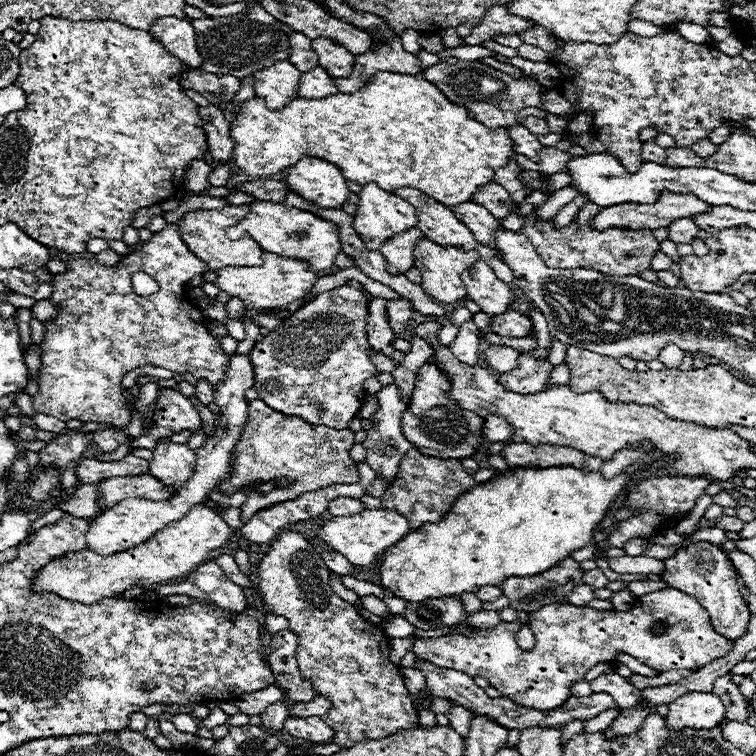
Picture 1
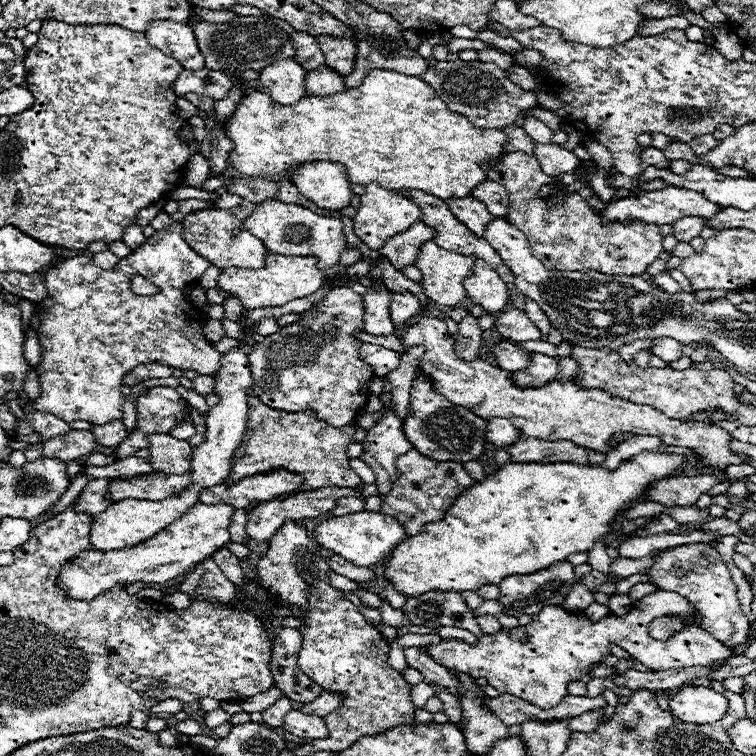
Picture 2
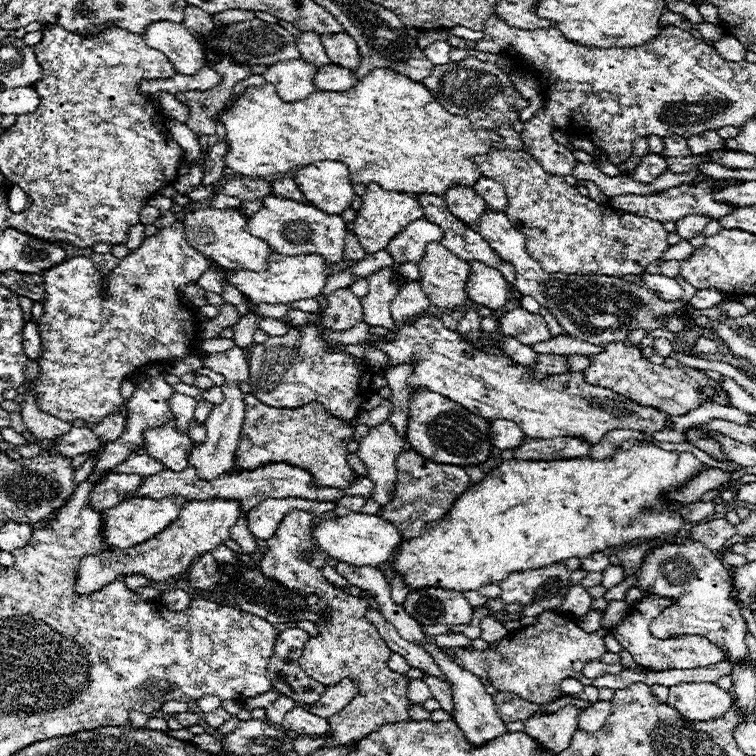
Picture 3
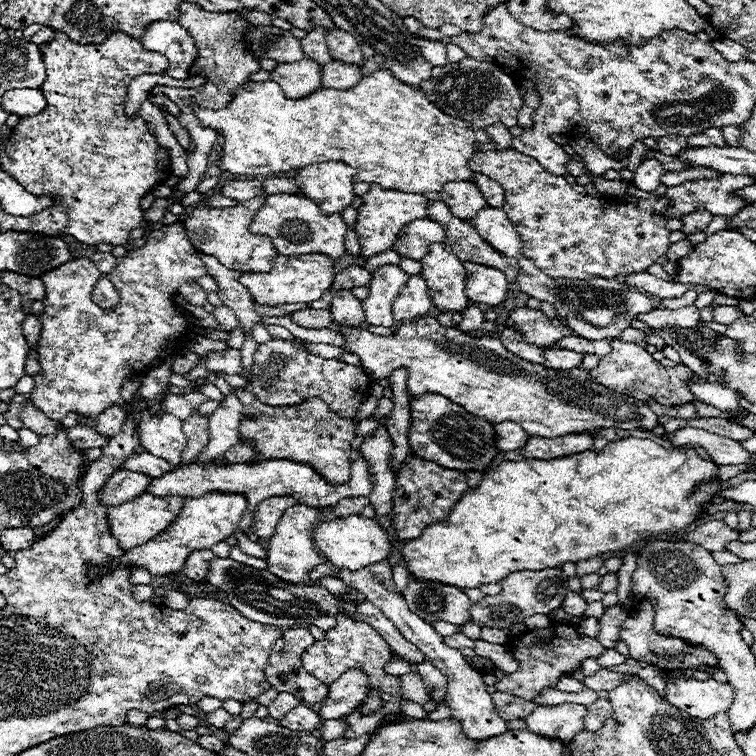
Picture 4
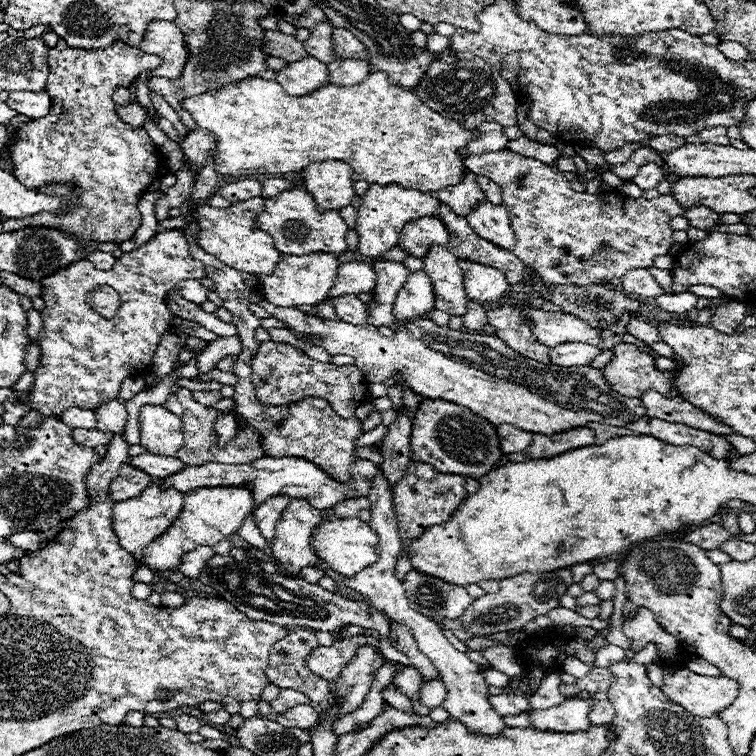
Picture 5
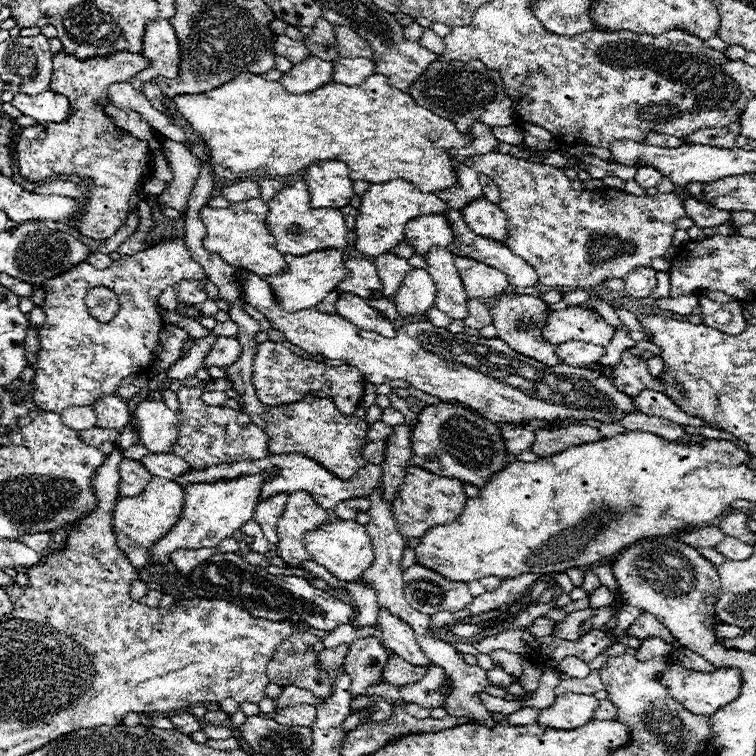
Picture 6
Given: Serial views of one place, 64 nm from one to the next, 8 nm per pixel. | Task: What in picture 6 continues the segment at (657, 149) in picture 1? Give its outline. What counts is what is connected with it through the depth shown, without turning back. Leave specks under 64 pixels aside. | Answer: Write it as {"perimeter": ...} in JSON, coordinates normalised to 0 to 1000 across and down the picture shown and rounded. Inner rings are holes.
{"perimeter":[[[849,220],[849,222],[844,222],[844,230],[841,230],[839,238],[841,238],[849,249],[868,249],[870,241],[873,241],[873,235],[876,235],[876,230],[868,228],[865,220]]]}

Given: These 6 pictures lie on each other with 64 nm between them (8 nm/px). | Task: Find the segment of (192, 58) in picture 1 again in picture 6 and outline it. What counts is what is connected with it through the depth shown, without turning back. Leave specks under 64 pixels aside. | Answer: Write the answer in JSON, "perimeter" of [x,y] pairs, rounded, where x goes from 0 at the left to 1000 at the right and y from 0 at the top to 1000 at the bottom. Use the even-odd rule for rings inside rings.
{"perimeter":[[[212,24],[212,26],[196,29],[188,71],[201,82],[196,90],[190,90],[175,103],[175,114],[180,114],[180,119],[185,119],[193,108],[198,108],[206,101],[217,101],[217,103],[235,101],[238,61],[235,61],[233,42],[222,26]]]}

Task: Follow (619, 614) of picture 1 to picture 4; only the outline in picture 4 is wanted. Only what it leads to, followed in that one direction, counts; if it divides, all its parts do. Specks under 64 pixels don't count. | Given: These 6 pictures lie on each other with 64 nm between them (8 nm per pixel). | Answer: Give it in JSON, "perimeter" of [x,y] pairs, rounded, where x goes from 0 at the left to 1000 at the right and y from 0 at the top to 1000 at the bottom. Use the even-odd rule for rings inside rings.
{"perimeter":[[[847,796],[844,804],[839,807],[839,812],[831,815],[820,828],[817,841],[831,854],[833,868],[839,873],[862,878],[862,881],[868,881],[873,886],[910,886],[910,884],[923,884],[929,878],[937,878],[937,881],[950,878],[950,870],[926,852],[913,852],[913,849],[907,849],[902,844],[886,844],[886,841],[868,839],[862,823],[865,823],[865,802],[860,802],[860,796]],[[728,820],[728,825],[722,831],[701,833],[696,839],[690,839],[685,847],[680,847],[675,852],[675,862],[677,862],[680,873],[685,876],[685,886],[680,892],[664,889],[661,884],[656,884],[656,878],[651,873],[638,870],[638,868],[619,870],[619,878],[630,881],[630,886],[635,886],[635,892],[653,892],[656,913],[667,913],[672,918],[688,918],[688,923],[706,926],[720,910],[733,910],[746,892],[757,892],[765,881],[770,881],[770,876],[775,870],[791,870],[799,862],[799,857],[794,854],[791,844],[767,841],[759,828]]]}

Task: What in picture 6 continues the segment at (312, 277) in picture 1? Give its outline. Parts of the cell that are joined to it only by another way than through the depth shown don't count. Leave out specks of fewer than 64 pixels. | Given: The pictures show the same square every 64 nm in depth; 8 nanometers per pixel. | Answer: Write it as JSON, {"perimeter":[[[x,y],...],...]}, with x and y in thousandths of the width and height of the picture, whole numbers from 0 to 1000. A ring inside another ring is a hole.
{"perimeter":[[[423,331],[423,333],[410,333],[405,339],[376,339],[376,344],[381,347],[376,360],[354,365],[349,370],[365,389],[365,399],[370,399],[370,405],[384,413],[415,407],[447,378],[452,368],[460,365],[450,331]]]}

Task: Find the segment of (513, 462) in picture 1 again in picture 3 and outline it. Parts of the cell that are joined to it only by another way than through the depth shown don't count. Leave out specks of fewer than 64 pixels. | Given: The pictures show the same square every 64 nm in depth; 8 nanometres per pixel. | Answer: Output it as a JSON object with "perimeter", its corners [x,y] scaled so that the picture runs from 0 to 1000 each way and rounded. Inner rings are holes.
{"perimeter":[[[696,579],[693,587],[680,593],[683,608],[749,608],[780,603],[780,587],[767,579]]]}

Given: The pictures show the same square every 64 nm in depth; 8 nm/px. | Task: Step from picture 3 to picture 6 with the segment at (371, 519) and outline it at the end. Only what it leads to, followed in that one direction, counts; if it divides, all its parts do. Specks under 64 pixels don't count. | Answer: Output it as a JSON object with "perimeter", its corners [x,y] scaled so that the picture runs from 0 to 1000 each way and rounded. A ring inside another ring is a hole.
{"perimeter":[[[447,688],[442,693],[429,693],[421,701],[407,704],[402,714],[413,741],[429,749],[439,762],[444,762],[452,770],[468,770],[495,743],[492,712],[484,704],[484,696],[474,693],[471,688]]]}

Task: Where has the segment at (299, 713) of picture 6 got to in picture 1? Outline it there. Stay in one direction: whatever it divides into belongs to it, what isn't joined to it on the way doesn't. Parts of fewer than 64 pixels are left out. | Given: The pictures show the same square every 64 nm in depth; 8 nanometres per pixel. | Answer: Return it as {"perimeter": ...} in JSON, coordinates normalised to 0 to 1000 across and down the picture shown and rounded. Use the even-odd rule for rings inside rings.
{"perimeter":[[[410,947],[410,950],[378,950],[376,963],[381,966],[381,971],[415,981],[415,984],[434,984],[442,974],[442,966],[434,963],[434,958],[429,958],[426,950]]]}

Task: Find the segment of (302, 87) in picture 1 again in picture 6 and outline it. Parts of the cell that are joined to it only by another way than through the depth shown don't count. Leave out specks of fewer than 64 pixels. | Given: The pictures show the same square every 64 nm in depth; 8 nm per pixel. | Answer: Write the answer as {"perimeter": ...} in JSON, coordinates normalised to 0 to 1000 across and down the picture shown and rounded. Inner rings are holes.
{"perimeter":[[[444,77],[442,79],[442,108],[455,114],[474,114],[495,98],[495,82],[487,77]]]}

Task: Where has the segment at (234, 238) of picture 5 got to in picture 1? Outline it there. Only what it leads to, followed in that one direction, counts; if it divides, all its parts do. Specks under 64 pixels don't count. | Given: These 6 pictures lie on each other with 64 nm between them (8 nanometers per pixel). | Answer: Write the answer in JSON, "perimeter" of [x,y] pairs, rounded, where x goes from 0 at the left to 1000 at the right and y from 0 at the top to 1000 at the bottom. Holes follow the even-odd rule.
{"perimeter":[[[328,270],[299,272],[291,278],[257,278],[241,286],[241,291],[235,294],[235,304],[243,323],[249,323],[254,336],[259,336],[267,347],[272,347],[275,357],[288,357],[296,352],[344,352],[347,331],[336,317],[325,315],[325,317],[310,320],[310,317],[302,317],[299,312],[299,302],[307,296],[315,296],[328,283],[328,278],[331,278]]]}

